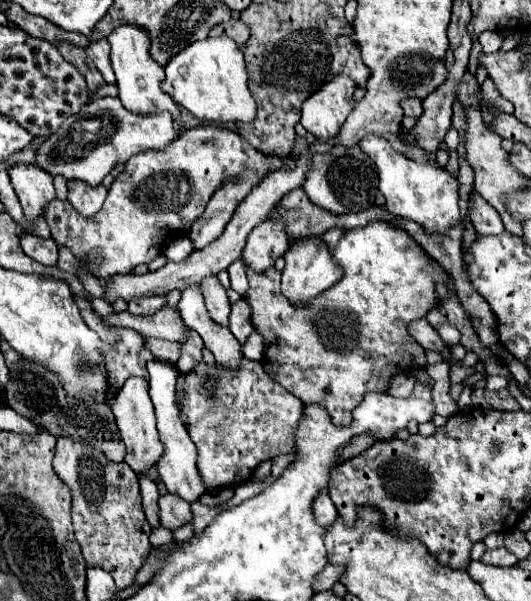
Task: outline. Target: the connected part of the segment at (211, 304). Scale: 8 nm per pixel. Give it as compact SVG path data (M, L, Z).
M208 276L206 280L202 280L198 284L202 296L204 296L204 304L208 308L208 314L214 322L228 326L228 314L230 314L230 300L226 296L224 286L220 284L220 280L216 276Z

